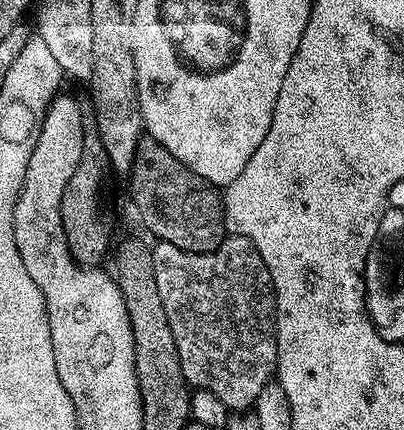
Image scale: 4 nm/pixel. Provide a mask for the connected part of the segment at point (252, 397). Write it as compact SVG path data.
M229 235L219 248L212 252L187 252L178 249L170 242L159 241L151 245L153 256L153 274L158 278L158 295L162 297L162 306L166 306L166 318L170 322L170 334L174 334L174 346L178 346L178 358L182 362L182 374L193 389L205 388L210 394L218 394L222 402L230 410L248 410L255 405L262 388L273 383L276 376L276 295L270 278L270 270L266 262L262 262L262 254L250 242L241 236Z

